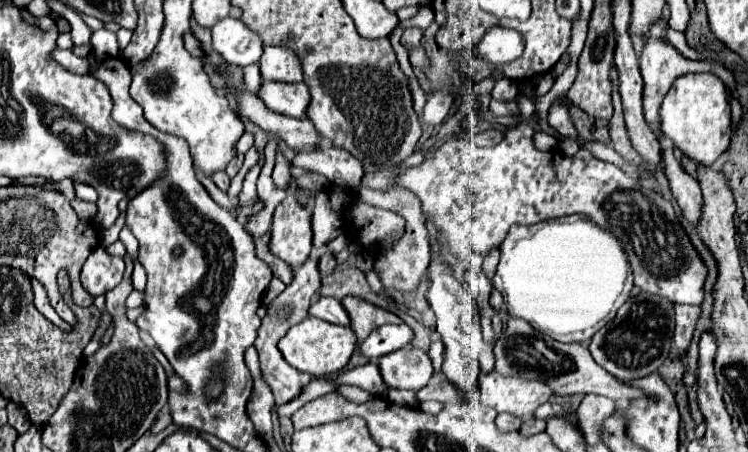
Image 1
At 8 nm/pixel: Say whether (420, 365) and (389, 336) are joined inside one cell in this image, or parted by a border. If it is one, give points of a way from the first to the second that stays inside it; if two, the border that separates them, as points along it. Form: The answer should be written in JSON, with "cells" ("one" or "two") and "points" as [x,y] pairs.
{"cells":"two","points":[[378,360],[378,358],[381,358],[382,356],[388,355],[393,351],[397,351],[397,349],[403,349],[403,347],[410,346]]}

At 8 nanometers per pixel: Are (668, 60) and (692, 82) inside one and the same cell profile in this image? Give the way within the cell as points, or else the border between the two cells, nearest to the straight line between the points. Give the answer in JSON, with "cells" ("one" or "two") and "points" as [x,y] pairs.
{"cells":"two","points":[[660,130],[659,109],[677,77],[692,72],[713,72],[726,84],[726,87]]}

